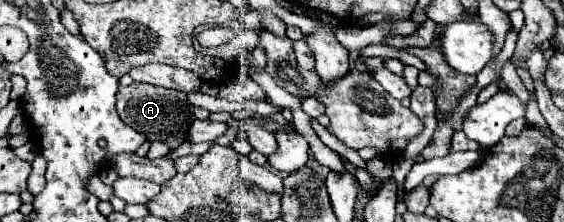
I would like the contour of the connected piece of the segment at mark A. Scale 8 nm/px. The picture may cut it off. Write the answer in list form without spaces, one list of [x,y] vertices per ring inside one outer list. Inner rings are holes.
[[[131,83],[117,91],[117,113],[125,125],[139,129],[149,141],[167,143],[171,149],[187,143],[187,133],[193,121],[193,107],[187,99],[173,99],[173,89],[149,85],[149,83]]]

